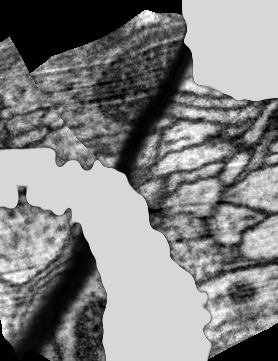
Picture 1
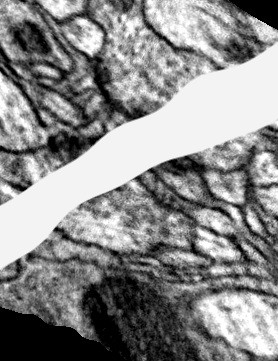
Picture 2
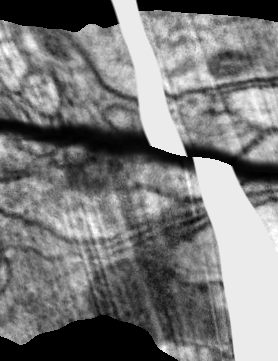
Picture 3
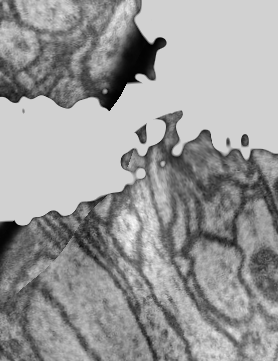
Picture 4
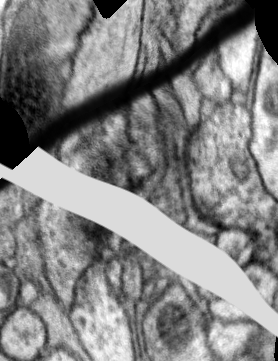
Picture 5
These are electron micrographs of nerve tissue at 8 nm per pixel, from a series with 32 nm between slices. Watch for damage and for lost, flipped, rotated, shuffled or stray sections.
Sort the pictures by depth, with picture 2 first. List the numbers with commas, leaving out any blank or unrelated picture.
2, 1, 5, 3, 4

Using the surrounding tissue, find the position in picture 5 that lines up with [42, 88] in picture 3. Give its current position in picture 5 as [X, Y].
[241, 245]

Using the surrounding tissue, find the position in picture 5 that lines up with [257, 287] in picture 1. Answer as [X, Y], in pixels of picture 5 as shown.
[277, 86]

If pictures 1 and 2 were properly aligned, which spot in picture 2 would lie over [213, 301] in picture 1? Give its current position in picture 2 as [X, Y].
[205, 36]

